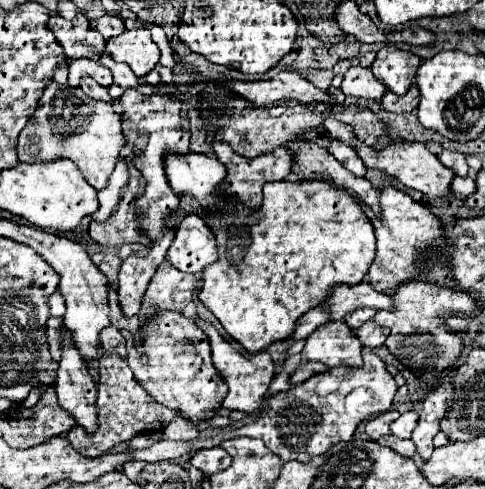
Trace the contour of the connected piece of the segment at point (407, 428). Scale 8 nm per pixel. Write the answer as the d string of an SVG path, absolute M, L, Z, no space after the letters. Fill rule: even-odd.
M407 411L407 413L403 413L397 421L391 423L391 433L397 435L397 437L401 437L401 439L409 439L411 433L413 433L413 429L415 429L417 419L419 419L417 411Z

